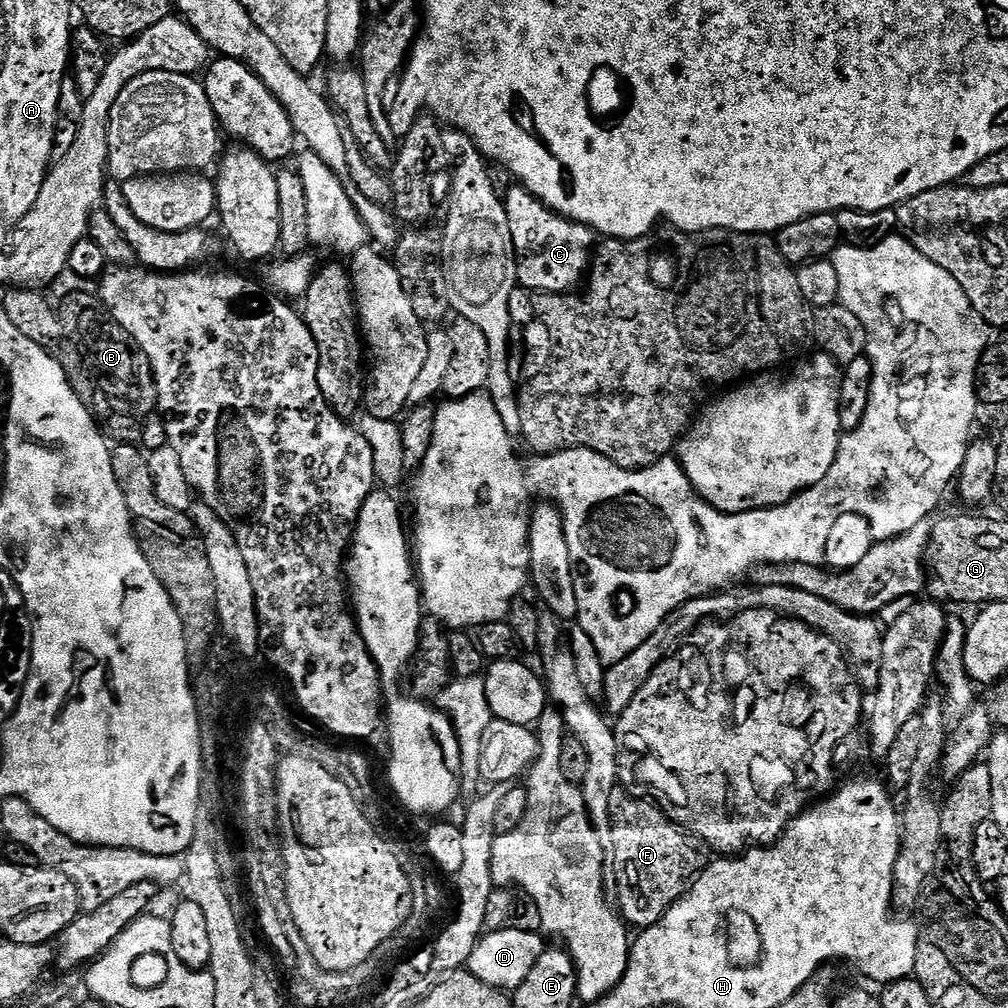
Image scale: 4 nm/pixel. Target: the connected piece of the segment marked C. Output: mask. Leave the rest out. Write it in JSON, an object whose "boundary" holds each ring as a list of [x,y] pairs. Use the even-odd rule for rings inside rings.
{"boundary":[[[512,186],[502,196],[506,210],[506,222],[510,222],[510,238],[516,255],[517,278],[521,289],[529,288],[532,294],[558,292],[568,294],[576,283],[581,283],[590,257],[597,243],[597,233],[584,224],[568,220],[546,207],[538,197],[526,189]]]}

